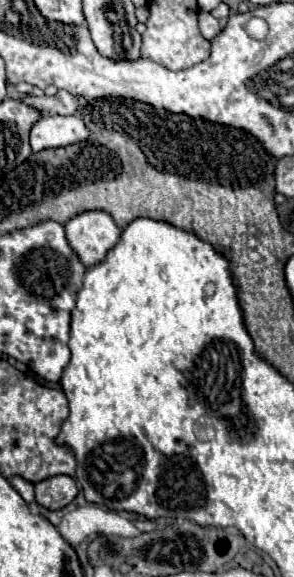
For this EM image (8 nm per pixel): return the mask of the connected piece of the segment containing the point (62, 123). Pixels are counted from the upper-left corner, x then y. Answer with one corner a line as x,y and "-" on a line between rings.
79,114
73,116
45,116
31,128
31,148
33,152
41,152
47,148
59,148
83,142
91,136

